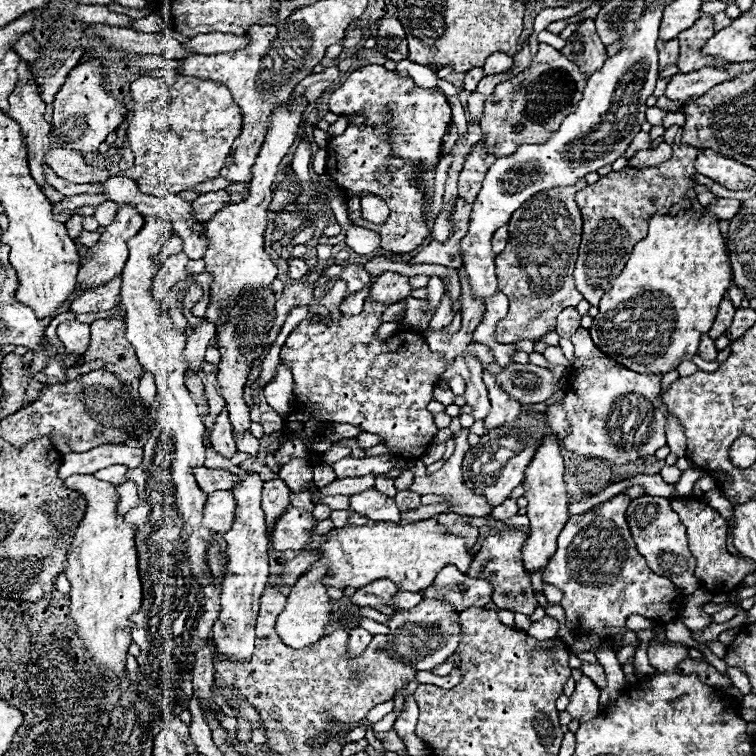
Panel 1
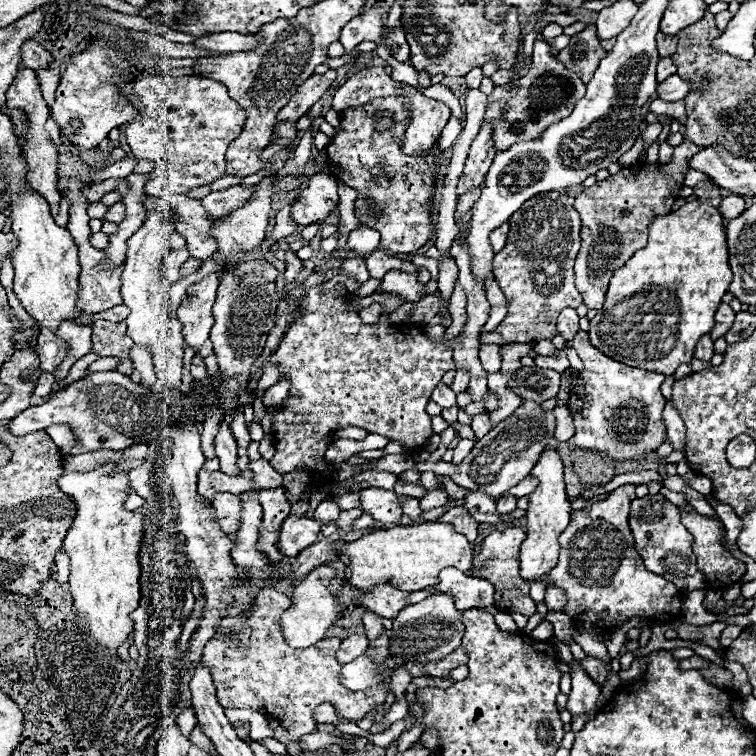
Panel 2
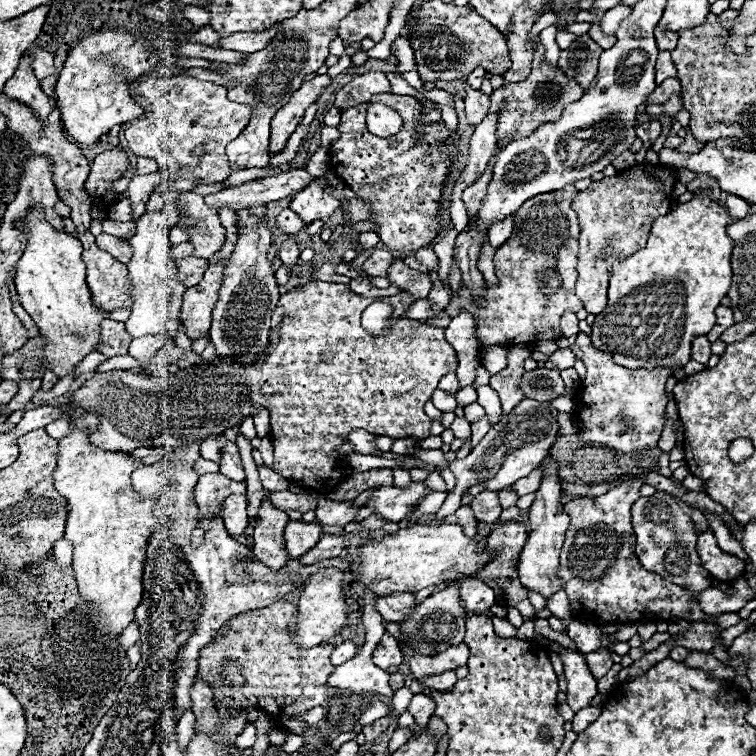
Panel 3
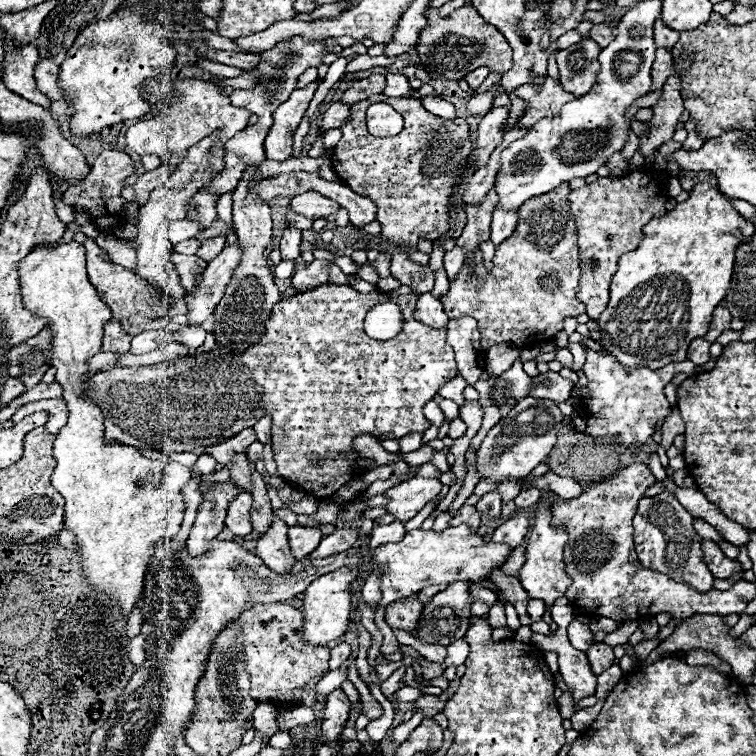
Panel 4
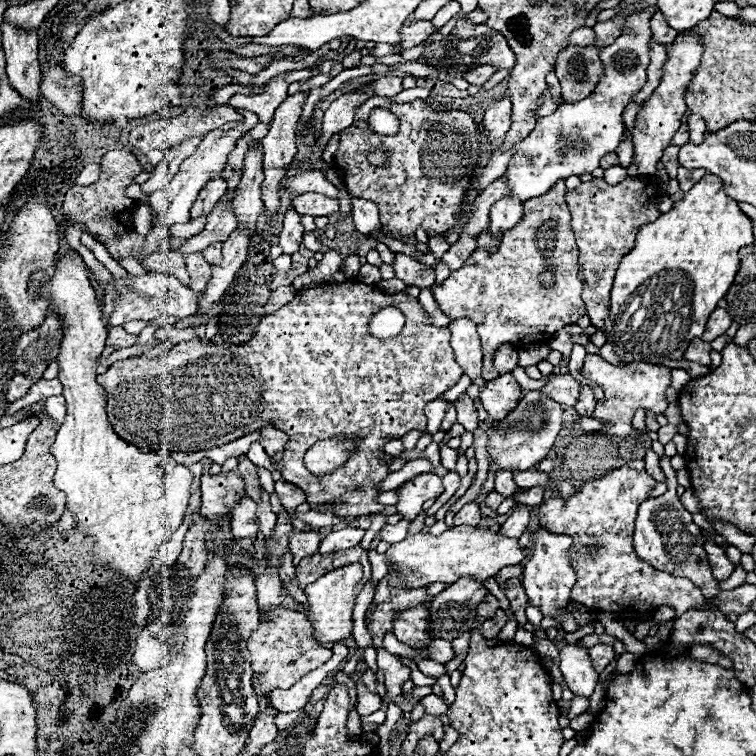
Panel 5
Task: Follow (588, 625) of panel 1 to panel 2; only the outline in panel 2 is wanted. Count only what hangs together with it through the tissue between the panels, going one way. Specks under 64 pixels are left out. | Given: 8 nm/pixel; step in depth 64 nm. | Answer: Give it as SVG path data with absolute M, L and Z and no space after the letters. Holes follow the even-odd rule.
M624 484L604 500L574 510L568 528L560 534L560 558L550 570L548 580L566 590L566 614L572 622L612 630L634 616L670 620L678 618L684 610L680 590L662 576L648 572L634 548L634 536L628 526L630 502L636 498L634 490L634 484Z

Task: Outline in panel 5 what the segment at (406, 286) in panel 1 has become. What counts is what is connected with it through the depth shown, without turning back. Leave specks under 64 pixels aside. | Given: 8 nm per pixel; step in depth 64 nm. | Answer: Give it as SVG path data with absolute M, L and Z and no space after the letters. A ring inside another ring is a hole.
M396 254L393 269L396 278L404 280L408 286L430 288L436 282L436 272L432 266L426 266L406 254Z

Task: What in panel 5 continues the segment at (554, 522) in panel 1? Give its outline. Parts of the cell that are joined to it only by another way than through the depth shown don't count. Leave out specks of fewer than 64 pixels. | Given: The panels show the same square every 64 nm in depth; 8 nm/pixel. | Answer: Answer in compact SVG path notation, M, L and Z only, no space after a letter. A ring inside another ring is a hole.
M540 528L538 532L534 532L532 542L534 542L534 546L530 550L530 558L528 558L528 562L524 566L524 574L522 574L522 584L526 588L528 604L538 606L542 616L550 616L550 618L558 620L560 610L564 610L570 602L568 592L572 590L572 584L576 582L576 572L574 572L570 558L568 558L572 538L558 536L558 534L548 532L546 528Z

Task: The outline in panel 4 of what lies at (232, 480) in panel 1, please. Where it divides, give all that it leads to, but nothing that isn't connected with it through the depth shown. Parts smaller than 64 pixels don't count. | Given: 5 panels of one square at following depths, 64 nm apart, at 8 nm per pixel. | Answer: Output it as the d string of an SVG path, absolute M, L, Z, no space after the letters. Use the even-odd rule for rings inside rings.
M230 482L218 484L214 490L204 494L204 502L198 510L196 522L194 522L188 542L186 542L188 544L186 550L190 556L204 554L208 550L208 540L214 540L222 532L228 504L230 504L232 496L236 496L236 494L238 494L238 488Z

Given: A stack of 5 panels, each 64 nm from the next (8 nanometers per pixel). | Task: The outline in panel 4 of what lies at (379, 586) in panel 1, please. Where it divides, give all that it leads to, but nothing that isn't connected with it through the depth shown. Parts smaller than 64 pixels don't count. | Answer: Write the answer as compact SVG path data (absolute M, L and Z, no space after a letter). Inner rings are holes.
M406 600L406 602L392 602L386 606L386 622L408 634L416 634L416 624L420 624L420 612L424 604L420 600Z

